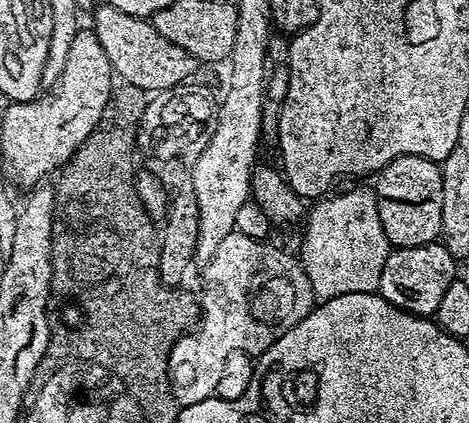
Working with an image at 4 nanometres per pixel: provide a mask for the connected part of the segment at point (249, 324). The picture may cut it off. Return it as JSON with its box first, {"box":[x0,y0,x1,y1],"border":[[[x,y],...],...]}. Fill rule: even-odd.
{"box":[169,232,315,407],"border":[[[234,232],[219,243],[215,256],[204,263],[205,279],[199,289],[200,323],[192,332],[182,334],[169,353],[169,391],[178,407],[199,404],[220,391],[217,389],[229,354],[242,350],[252,356],[261,355],[283,332],[295,328],[303,316],[312,312],[315,299],[307,272],[294,255],[292,258],[271,243]],[[207,334],[227,334],[227,338],[217,348],[217,342]]]}

